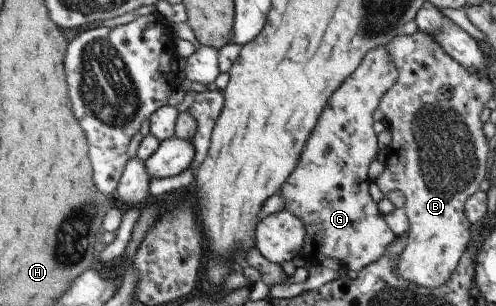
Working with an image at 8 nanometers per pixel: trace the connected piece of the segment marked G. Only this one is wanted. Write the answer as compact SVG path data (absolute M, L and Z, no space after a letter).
M386 46L369 50L355 70L339 84L327 100L301 150L296 166L279 190L285 203L283 209L297 216L306 227L305 250L300 250L306 264L313 261L319 263L323 257L329 256L335 258L339 267L344 267L347 272L357 272L376 262L396 238L381 219L376 204L368 194L371 181L367 176L368 166L379 152L376 135L371 127L374 123L371 115L378 108L381 96L391 88L395 80L396 69L387 57Z

